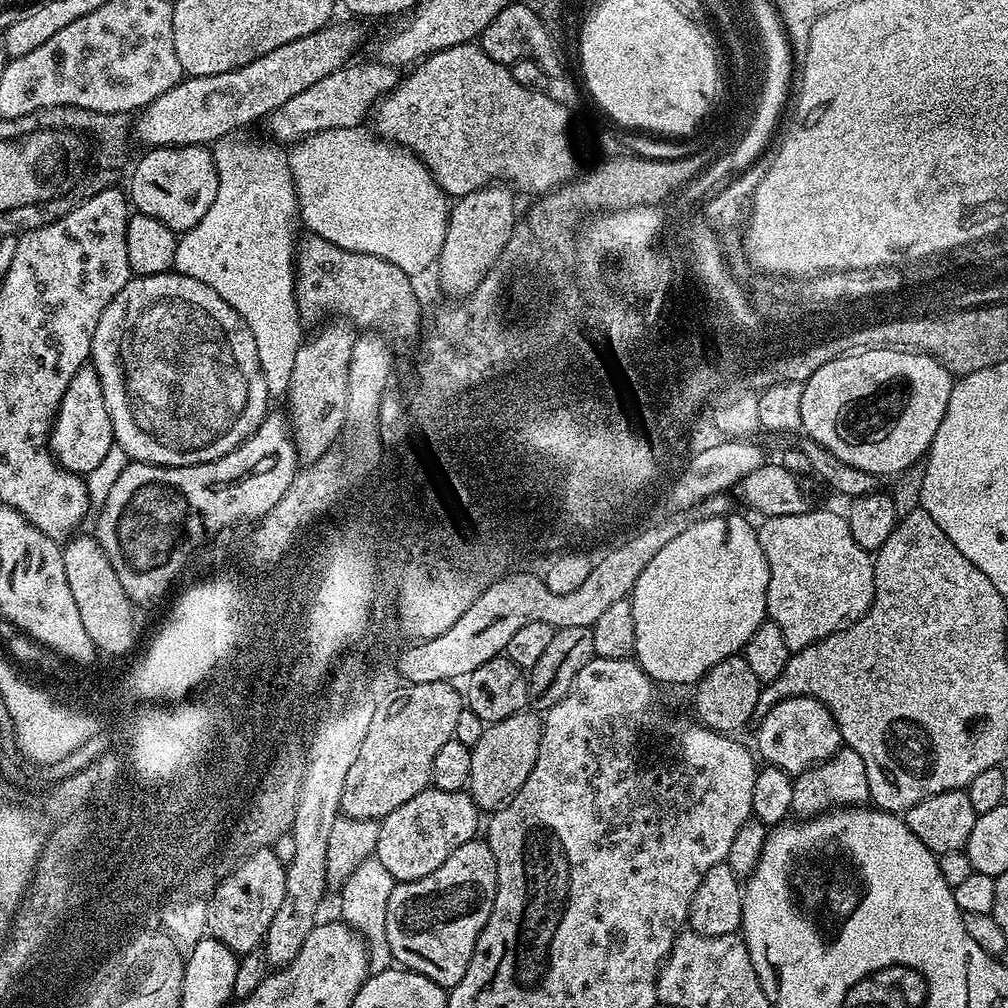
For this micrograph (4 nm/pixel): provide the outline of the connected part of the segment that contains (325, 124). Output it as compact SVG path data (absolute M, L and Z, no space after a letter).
M349 63L345 67L326 74L322 82L314 82L314 86L302 90L302 94L294 94L294 98L282 102L282 106L278 106L278 110L274 110L266 120L273 138L281 140L276 142L291 146L305 136L314 135L316 132L363 125L364 115L367 112L369 115L376 105L396 87L398 72L389 64L356 63Z

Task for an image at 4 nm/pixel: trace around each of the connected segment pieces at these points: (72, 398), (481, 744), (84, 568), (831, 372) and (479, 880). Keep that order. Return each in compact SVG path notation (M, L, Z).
M91 363L83 364L78 374L70 378L70 386L66 386L66 394L62 394L62 402L58 406L55 418L52 419L48 447L63 468L81 474L94 470L94 466L98 466L102 457L114 447L110 414L102 398L98 374Z
M531 710L502 718L502 722L485 727L482 738L478 738L478 742L471 748L467 787L477 809L495 810L507 804L520 789L522 782L530 778L530 770L534 770L534 762L538 758L541 727L541 717Z
M73 535L62 548L62 567L66 569L70 594L74 594L82 626L86 626L86 634L90 634L97 653L124 656L136 644L134 605L126 590L122 590L122 582L118 582L118 574L114 574L114 566L110 566L110 558L106 558L95 535L80 535Z
M887 348L886 350L866 350L866 354L839 356L834 362L826 362L826 366L821 366L819 370L814 370L814 374L810 374L810 378L804 381L799 427L808 431L805 432L807 439L818 442L823 448L830 450L830 454L838 454L838 458L842 458L842 462L846 462L850 466L858 466L858 470L866 470L878 478L884 478L884 476L892 478L907 470L912 464L921 463L925 459L926 453L931 449L934 442L934 434L938 434L938 426L942 426L944 407L952 393L953 383L954 377L952 373L947 372L935 358L926 354Z
M473 838L458 846L458 850L454 850L454 854L450 854L450 858L446 858L438 870L426 874L426 878L397 883L386 906L386 938L393 961L399 967L422 974L446 990L451 990L455 984L462 982L462 974L466 974L466 966L470 966L474 946L490 918L495 897L496 863L484 838Z

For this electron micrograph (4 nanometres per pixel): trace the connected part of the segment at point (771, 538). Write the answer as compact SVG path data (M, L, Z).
M813 510L806 514L790 514L789 516L769 516L761 519L758 524L760 545L766 554L766 562L770 566L770 586L766 590L766 606L768 607L767 619L782 630L782 638L786 638L789 653L801 652L806 646L826 638L832 632L839 632L849 622L858 620L868 613L868 607L874 599L874 560L873 557L858 542L854 542L854 534L850 534L850 526L843 515L836 512L819 512Z

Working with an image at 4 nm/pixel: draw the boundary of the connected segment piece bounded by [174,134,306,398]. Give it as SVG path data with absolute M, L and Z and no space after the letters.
M233 134L224 136L211 145L210 151L214 162L216 163L216 173L218 174L218 194L214 194L214 202L210 210L206 210L202 222L194 226L189 232L183 233L176 241L176 253L174 254L174 269L190 278L198 278L198 282L206 282L218 298L222 298L226 303L236 311L246 322L250 334L254 334L254 346L258 346L258 362L262 370L262 378L266 378L266 390L269 397L283 397L288 391L290 374L294 374L294 354L298 354L301 344L306 339L305 325L300 318L300 311L296 305L296 253L298 251L298 236L296 240L296 226L298 227L298 211L296 203L295 182L292 181L288 157L279 147L267 148L264 144L251 144L248 140L239 140L239 135Z

